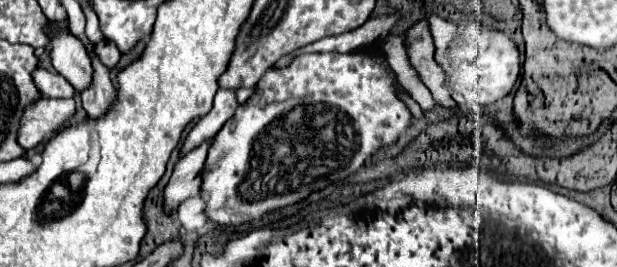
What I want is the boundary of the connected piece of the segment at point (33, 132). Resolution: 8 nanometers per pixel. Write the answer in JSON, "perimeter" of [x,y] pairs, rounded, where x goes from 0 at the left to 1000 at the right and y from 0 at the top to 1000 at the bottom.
{"perimeter":[[[62,367],[52,397],[39,412],[29,479],[29,539],[39,562],[58,554],[81,494],[91,494],[97,472],[104,472],[117,427],[117,367]]]}

